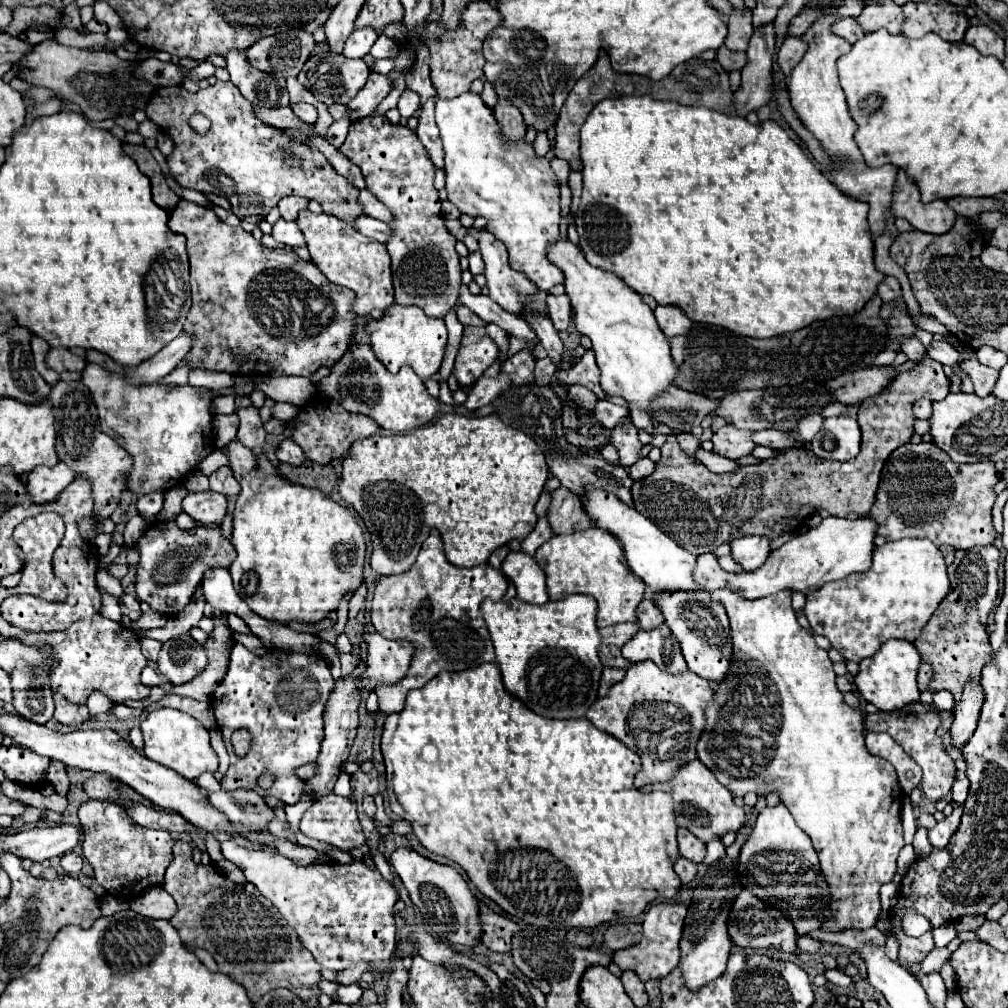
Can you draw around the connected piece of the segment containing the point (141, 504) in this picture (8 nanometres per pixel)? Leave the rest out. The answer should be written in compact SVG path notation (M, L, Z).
M154 492L139 497L137 501L137 510L139 515L147 522L157 516L163 507L164 496L162 492Z

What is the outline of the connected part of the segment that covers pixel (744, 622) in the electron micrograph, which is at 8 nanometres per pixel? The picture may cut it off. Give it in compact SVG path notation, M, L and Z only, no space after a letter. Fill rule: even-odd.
M717 589L711 591L711 597L715 601L721 601L727 609L729 621L731 621L731 641L733 641L733 661L729 665L729 673L725 677L725 681L717 683L713 701L709 701L707 709L705 709L705 733L701 733L699 741L697 741L697 759L709 767L709 771L715 773L717 781L721 785L725 785L733 797L743 797L745 793L753 791L757 795L767 795L767 793L779 793L781 803L787 805L787 809L791 811L791 815L795 817L797 825L809 835L809 839L813 841L813 847L819 855L819 865L821 865L821 875L825 877L827 885L829 885L829 895L833 897L833 901L829 903L829 909L833 909L829 921L825 923L827 931L845 931L845 929L869 929L875 925L877 915L881 911L881 901L879 901L879 889L883 883L893 881L893 875L897 871L897 855L903 849L903 827L901 827L901 799L903 799L903 791L899 787L897 781L897 773L893 769L893 765L881 757L871 755L865 749L863 737L865 737L865 727L863 727L863 715L861 711L851 709L845 701L843 701L843 693L837 689L835 685L835 673L833 673L833 663L827 657L827 651L817 647L813 635L809 631L805 631L797 617L795 611L791 607L791 593L789 591L781 591L775 595L769 595L765 599L755 599L755 601L745 601L739 593L729 591L729 589Z

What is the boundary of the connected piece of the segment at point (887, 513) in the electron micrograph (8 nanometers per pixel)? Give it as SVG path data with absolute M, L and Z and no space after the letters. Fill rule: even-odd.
M921 441L917 445L905 443L897 451L893 451L885 461L873 509L865 517L873 517L877 521L877 535L883 535L887 541L897 541L903 537L919 537L933 541L937 547L951 545L953 549L971 549L975 545L989 545L997 537L991 517L991 509L997 497L993 491L997 481L999 481L997 469L995 463L991 461L959 465L953 463L947 457L947 453L943 453L931 441Z

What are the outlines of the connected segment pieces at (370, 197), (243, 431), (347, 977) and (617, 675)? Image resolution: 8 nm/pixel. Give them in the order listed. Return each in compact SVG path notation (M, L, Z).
M363 189L361 191L361 207L365 209L365 213L369 215L369 217L373 217L373 219L381 219L381 221L385 221L385 223L389 223L389 221L393 221L393 213L371 193L371 191L367 191L367 189Z
M247 407L247 409L239 409L237 411L239 415L239 433L237 433L237 439L249 447L255 455L261 455L263 453L263 445L265 445L265 429L263 429L263 423L259 419L259 411L255 407Z
M365 963L351 965L349 969L345 969L345 971L337 973L335 983L337 983L337 985L353 985L353 983L357 983L357 981L359 981L359 977L361 977L365 971L367 971L367 965L365 965Z
M605 667L603 669L603 677L601 677L601 685L599 685L599 697L605 697L605 693L609 691L609 687L615 685L617 681L621 681L621 677L625 677L625 671L623 669Z

